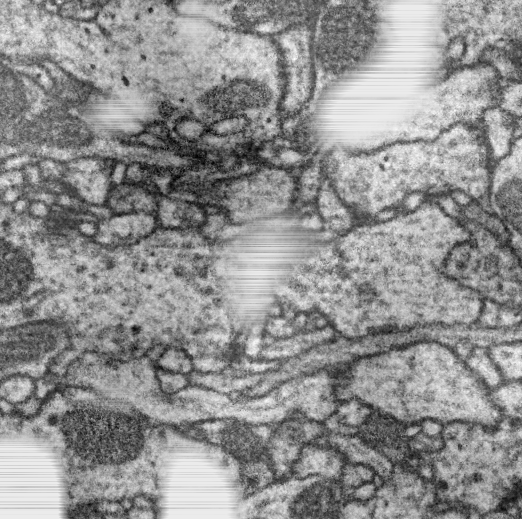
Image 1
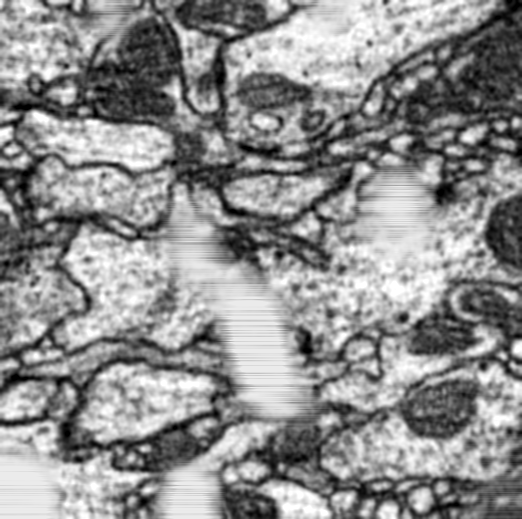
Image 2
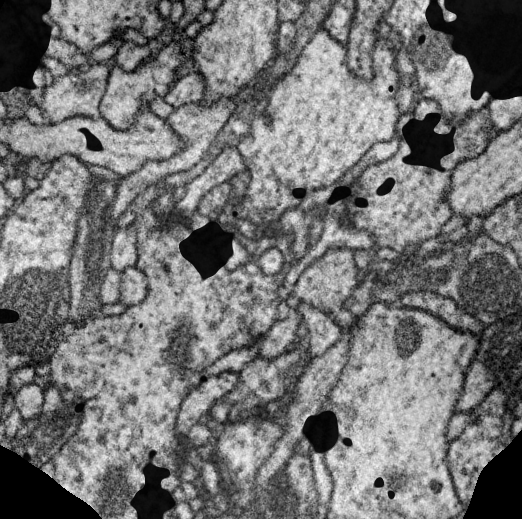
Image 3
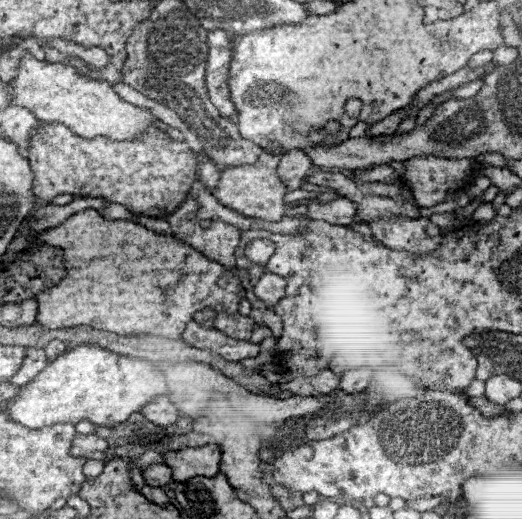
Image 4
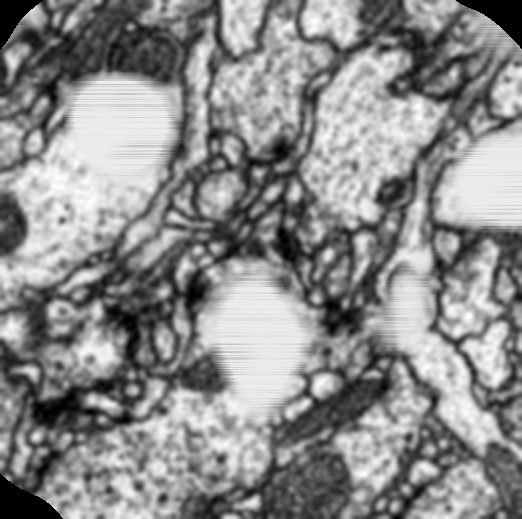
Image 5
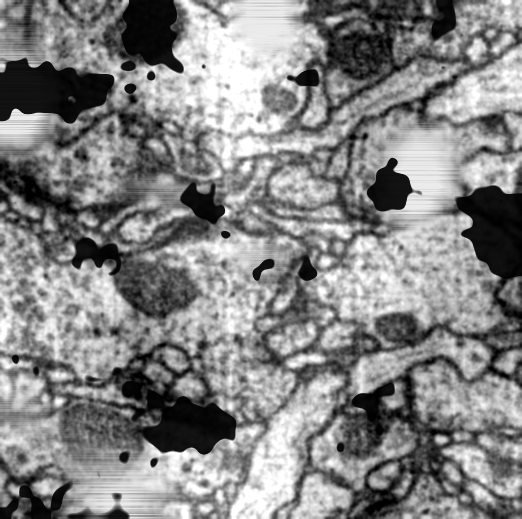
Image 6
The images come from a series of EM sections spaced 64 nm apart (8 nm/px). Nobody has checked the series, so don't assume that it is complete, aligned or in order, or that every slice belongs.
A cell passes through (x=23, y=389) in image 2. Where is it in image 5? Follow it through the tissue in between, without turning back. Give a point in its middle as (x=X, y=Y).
(x=521, y=73)

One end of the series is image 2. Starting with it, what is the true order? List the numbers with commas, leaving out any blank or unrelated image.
2, 1, 4, 3, 5, 6

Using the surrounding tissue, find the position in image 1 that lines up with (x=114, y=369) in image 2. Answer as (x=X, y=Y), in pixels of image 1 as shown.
(x=422, y=345)

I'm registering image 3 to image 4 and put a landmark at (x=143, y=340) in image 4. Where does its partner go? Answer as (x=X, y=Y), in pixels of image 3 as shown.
(x=250, y=117)

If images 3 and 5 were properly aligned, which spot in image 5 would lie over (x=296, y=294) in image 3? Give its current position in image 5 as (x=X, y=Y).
(x=214, y=243)

